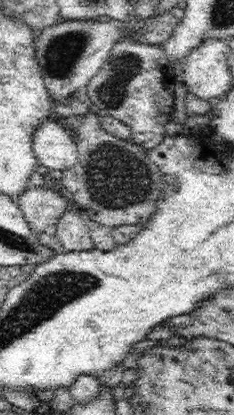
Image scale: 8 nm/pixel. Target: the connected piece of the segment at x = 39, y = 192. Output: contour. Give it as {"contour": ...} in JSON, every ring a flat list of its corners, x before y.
{"contour":[[27,187,18,195,17,202,35,234,53,229,68,210,66,198,47,187]]}

